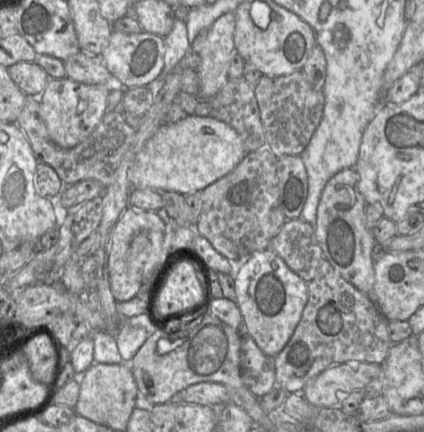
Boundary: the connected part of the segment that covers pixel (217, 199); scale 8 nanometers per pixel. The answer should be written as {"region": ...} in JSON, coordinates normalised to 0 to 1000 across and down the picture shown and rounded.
{"region":[[[632,340],[587,352],[547,398],[476,440],[479,475],[460,519],[462,542],[491,553],[552,613],[568,613],[597,586],[630,576],[644,551],[637,495],[658,477],[653,370]]]}

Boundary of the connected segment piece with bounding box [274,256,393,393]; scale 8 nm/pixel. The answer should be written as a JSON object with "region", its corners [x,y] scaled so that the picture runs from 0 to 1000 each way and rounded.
{"region":[[[762,593],[741,646],[726,655],[726,697],[710,738],[675,801],[646,826],[651,891],[682,910],[710,910],[726,882],[792,843],[863,838],[901,845],[927,799],[915,745],[882,697],[816,650]]]}

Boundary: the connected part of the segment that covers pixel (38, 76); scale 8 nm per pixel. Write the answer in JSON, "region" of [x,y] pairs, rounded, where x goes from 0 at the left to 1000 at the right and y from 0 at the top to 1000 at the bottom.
{"region":[[[42,144],[17,157],[31,190],[61,220],[92,225],[116,188],[113,171],[85,144]]]}

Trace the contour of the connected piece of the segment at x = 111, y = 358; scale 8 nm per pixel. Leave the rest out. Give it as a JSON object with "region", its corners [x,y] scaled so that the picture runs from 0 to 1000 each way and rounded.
{"region":[[[290,743],[276,771],[215,766],[222,794],[219,836],[238,843],[283,843],[311,833],[351,780],[337,757],[316,757]]]}

